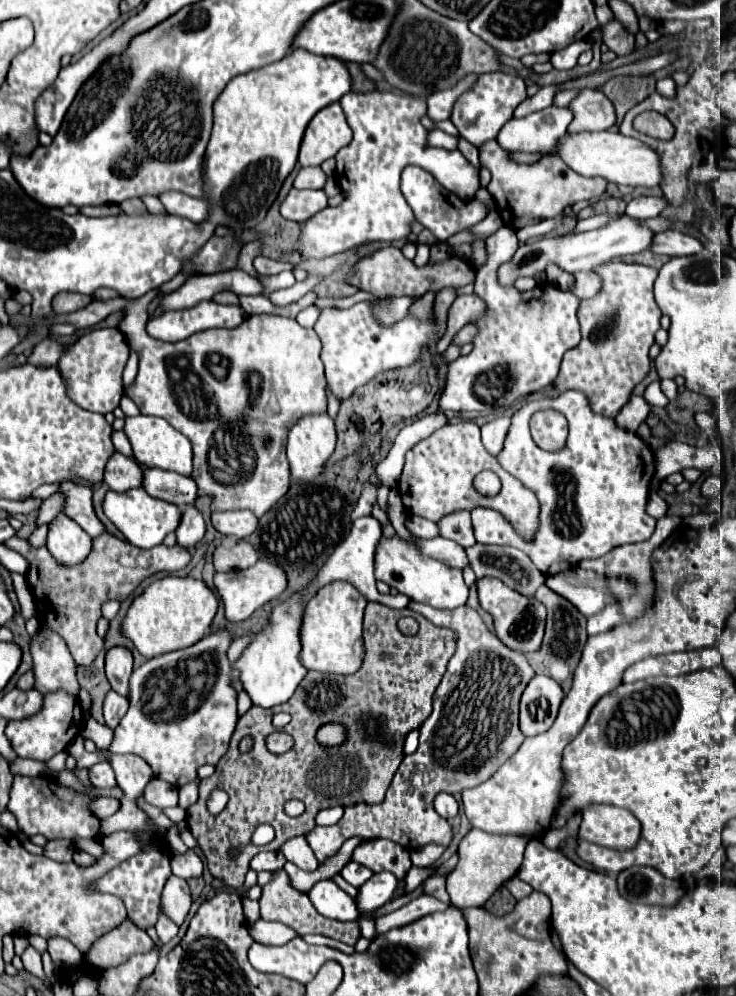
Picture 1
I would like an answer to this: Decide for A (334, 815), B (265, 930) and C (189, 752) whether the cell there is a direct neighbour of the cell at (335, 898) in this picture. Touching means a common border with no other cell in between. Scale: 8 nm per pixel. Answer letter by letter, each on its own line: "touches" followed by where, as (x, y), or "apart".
A: apart
B: apart
C: apart

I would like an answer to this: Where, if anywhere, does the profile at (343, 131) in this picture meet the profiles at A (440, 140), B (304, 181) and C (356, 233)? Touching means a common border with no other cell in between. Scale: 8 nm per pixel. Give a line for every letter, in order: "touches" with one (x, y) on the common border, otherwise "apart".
A: apart
B: touches (311, 165)
C: touches (348, 124)

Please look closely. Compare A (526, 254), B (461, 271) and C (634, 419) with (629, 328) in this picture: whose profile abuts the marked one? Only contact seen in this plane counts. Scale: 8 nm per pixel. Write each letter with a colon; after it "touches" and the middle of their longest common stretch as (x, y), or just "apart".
A: touches (604, 263)
B: apart
C: touches (622, 406)

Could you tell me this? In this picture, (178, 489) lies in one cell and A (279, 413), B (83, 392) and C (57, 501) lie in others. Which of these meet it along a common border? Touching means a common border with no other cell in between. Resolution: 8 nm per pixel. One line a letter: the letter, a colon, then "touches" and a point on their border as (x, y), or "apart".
A: touches (196, 484)
B: apart
C: apart

